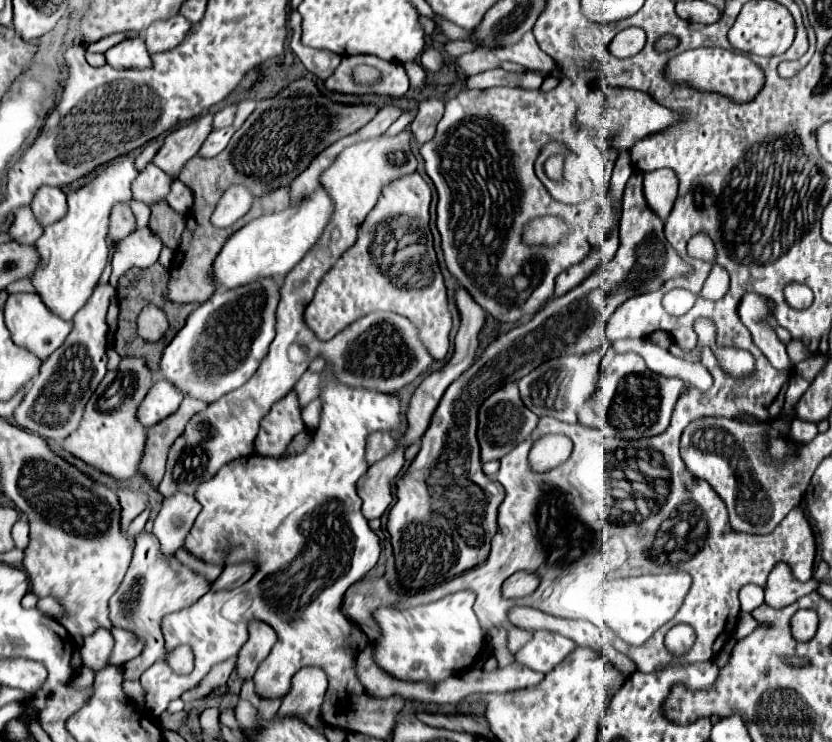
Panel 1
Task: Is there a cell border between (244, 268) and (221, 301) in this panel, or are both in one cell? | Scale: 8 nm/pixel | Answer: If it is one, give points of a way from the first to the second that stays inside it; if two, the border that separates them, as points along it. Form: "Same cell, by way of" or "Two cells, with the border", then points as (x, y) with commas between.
Two cells, with the border (215, 292), (236, 289), (237, 287), (248, 285), (250, 282), (258, 281), (260, 278), (272, 277), (273, 279), (281, 281)

